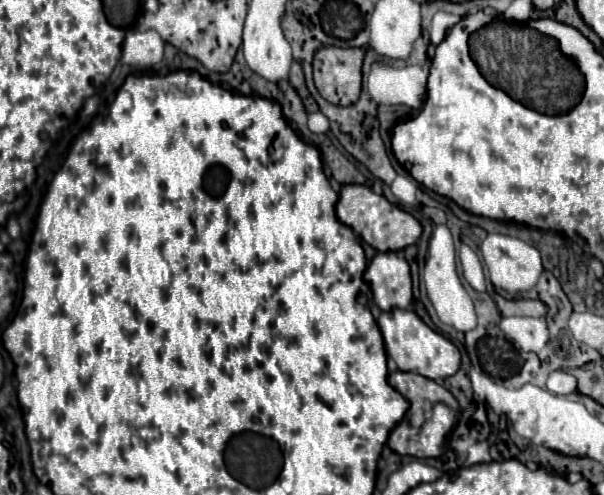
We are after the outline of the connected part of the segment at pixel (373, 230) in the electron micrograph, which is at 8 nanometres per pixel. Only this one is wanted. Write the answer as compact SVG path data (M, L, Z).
M349 184L341 188L337 216L343 224L347 224L353 232L357 232L369 246L373 246L379 252L403 250L405 246L415 244L423 232L423 226L413 214L401 210L399 206L391 204L385 196L375 194L371 188L361 184Z

